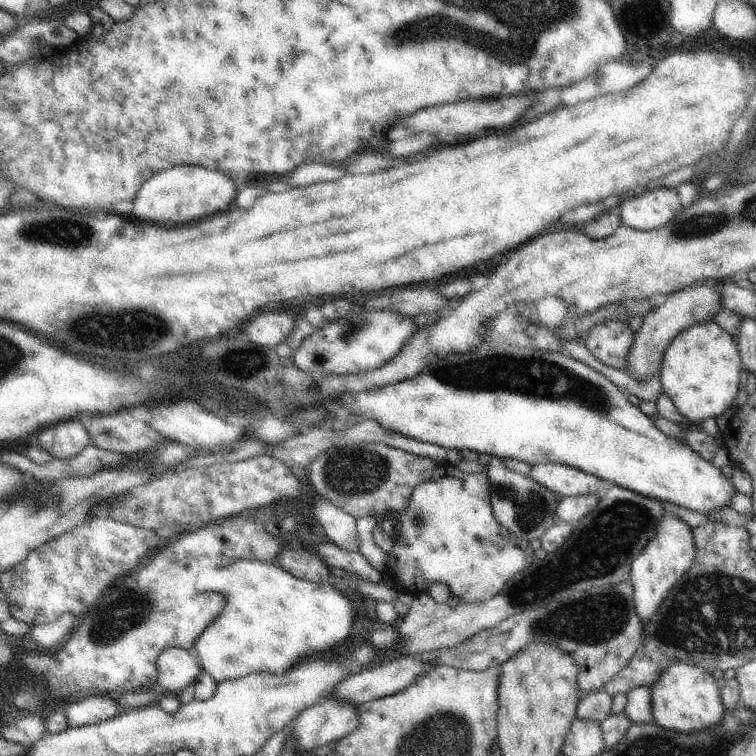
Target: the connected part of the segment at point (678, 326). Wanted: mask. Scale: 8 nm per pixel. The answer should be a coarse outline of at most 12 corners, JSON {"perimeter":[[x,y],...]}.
{"perimeter":[[716,284],[692,285],[645,314],[627,358],[636,381],[660,370],[680,332],[724,309]]}

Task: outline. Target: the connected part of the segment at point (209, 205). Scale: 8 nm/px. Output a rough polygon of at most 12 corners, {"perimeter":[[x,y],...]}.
{"perimeter":[[174,166],[142,184],[132,214],[186,224],[224,212],[229,175]]}

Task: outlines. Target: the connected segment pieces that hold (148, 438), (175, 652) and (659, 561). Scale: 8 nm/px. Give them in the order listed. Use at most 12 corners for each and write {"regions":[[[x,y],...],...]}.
{"regions":[[[129,409],[82,414],[91,444],[135,454],[164,440]],[[167,648],[156,660],[157,682],[180,694],[202,671],[196,655]],[[664,512],[628,571],[642,624],[692,566],[693,528]]]}

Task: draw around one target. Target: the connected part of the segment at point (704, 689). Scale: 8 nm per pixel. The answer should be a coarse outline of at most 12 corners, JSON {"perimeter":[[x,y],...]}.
{"perimeter":[[670,664],[652,686],[662,728],[718,726],[722,688],[706,668]]}

